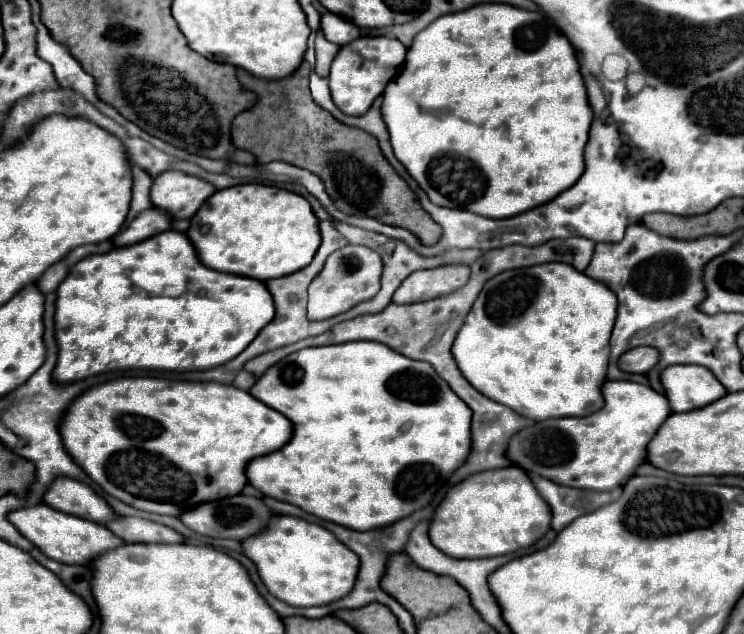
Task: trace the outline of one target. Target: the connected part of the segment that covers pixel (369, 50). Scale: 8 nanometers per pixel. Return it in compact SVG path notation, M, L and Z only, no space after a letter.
M363 36L357 38L355 42L349 42L347 46L341 46L331 64L331 76L329 76L331 96L337 108L353 116L367 112L373 100L385 90L387 82L399 72L405 54L407 48L397 38L387 38L387 36L375 36L375 38Z

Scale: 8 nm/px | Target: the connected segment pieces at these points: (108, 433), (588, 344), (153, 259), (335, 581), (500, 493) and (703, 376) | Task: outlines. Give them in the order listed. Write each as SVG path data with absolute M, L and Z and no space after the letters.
M121 376L121 378L113 378L113 380L101 382L93 388L89 388L89 390L85 390L83 394L79 394L79 398L75 398L75 402L63 414L59 430L61 430L61 436L63 436L65 450L71 454L71 458L109 496L119 498L121 502L125 502L125 504L129 504L137 510L155 512L155 514L169 514L169 516L179 516L183 512L193 510L195 506L209 502L209 500L215 500L215 498L227 498L227 496L239 494L241 488L247 484L247 478L245 478L247 462L285 446L289 442L291 434L293 434L293 426L283 414L265 406L263 402L259 402L257 398L253 398L245 390L233 388L229 384L219 384L219 382L187 382L187 380L169 380L169 378L155 378L155 376Z
M547 262L547 264L537 264L529 268L515 268L515 270L505 270L491 280L485 282L483 290L479 292L475 304L471 306L469 314L463 320L461 330L457 332L457 338L453 342L453 356L457 360L459 370L463 376L481 392L487 394L495 402L503 402L505 406L511 406L517 414L523 414L535 422L541 422L543 418L563 418L563 416L587 416L591 410L599 410L603 406L603 396L601 396L601 386L605 382L607 374L607 362L609 362L609 336L615 324L615 310L617 310L617 298L615 294L603 284L597 282L583 272L575 270L571 264L563 262Z
M167 230L163 234L157 234L155 238L147 238L143 242L133 244L133 246L113 248L107 254L93 254L91 258L79 260L71 268L67 278L59 284L55 306L57 306L55 338L59 342L59 358L57 358L57 366L55 366L55 378L59 378L59 382L75 382L75 378L87 378L87 376L95 376L101 372L133 370L133 368L135 370L175 370L175 372L215 368L215 366L221 366L227 360L235 358L235 354L241 354L247 348L247 342L251 342L251 338L255 338L255 334L259 334L259 330L263 326L267 326L267 322L271 322L275 316L273 298L271 298L271 292L267 290L265 282L255 280L255 278L215 272L215 270L203 266L201 260L197 258L195 246L189 242L189 236L185 232L177 232L177 230Z
M271 516L265 530L255 534L255 538L245 538L241 546L243 554L257 566L269 594L291 606L323 606L335 602L335 598L351 592L355 574L359 572L359 558L347 546L329 530L323 530L323 526L297 516Z
M517 466L485 470L451 486L429 522L435 548L453 558L489 558L531 546L551 524L551 510L539 496L529 476Z
M675 364L661 372L661 384L665 388L665 398L669 400L671 412L687 412L707 402L721 398L727 390L719 386L711 370L705 366Z

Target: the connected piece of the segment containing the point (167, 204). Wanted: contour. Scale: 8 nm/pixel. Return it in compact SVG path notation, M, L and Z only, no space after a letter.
M167 170L153 180L151 188L151 202L167 210L175 220L193 218L201 204L215 194L215 186L203 178Z

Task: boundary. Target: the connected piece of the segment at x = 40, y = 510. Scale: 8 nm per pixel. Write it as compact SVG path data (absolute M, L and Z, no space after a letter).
M39 502L35 506L29 508L19 508L9 512L9 522L25 536L29 538L45 556L63 562L63 564L79 564L79 566L87 566L91 564L91 560L111 548L117 548L121 544L125 544L121 538L115 538L115 534L111 534L111 530L107 530L103 524L97 522L89 522L59 510L53 510L51 506Z

